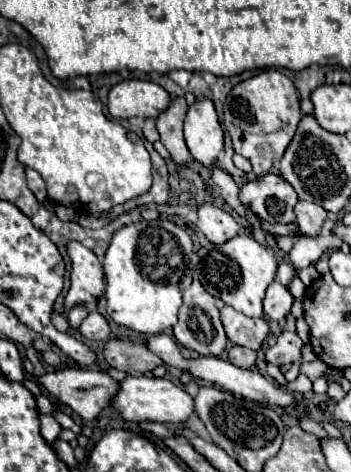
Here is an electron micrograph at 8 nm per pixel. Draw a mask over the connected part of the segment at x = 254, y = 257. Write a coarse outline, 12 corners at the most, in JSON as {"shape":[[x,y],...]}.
{"shape":[[248,235],[198,249],[198,281],[248,317],[278,261]]}

